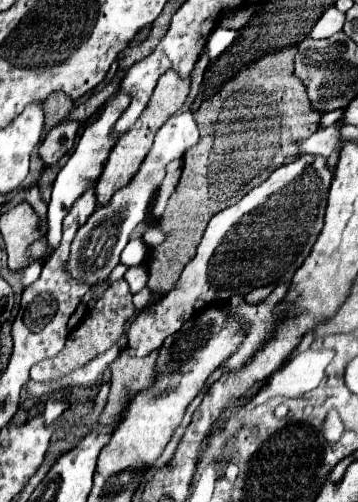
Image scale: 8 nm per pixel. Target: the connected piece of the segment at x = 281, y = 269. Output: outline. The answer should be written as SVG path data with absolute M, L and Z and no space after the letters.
M302 155L278 167L236 205L216 213L206 227L196 257L184 267L174 289L144 309L130 325L128 347L134 349L134 355L144 357L158 349L198 309L292 277L322 231L330 181L332 169L326 169L324 157Z

